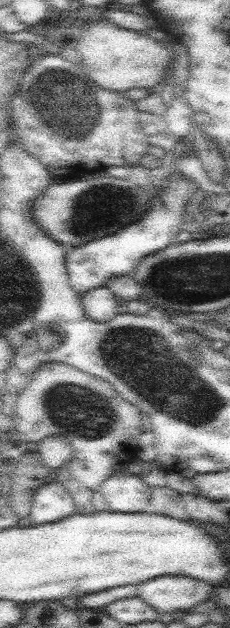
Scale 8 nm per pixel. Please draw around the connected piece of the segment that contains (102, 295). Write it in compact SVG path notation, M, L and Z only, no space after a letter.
M106 285L94 288L81 295L87 315L96 322L108 322L117 315L118 300L113 290Z

